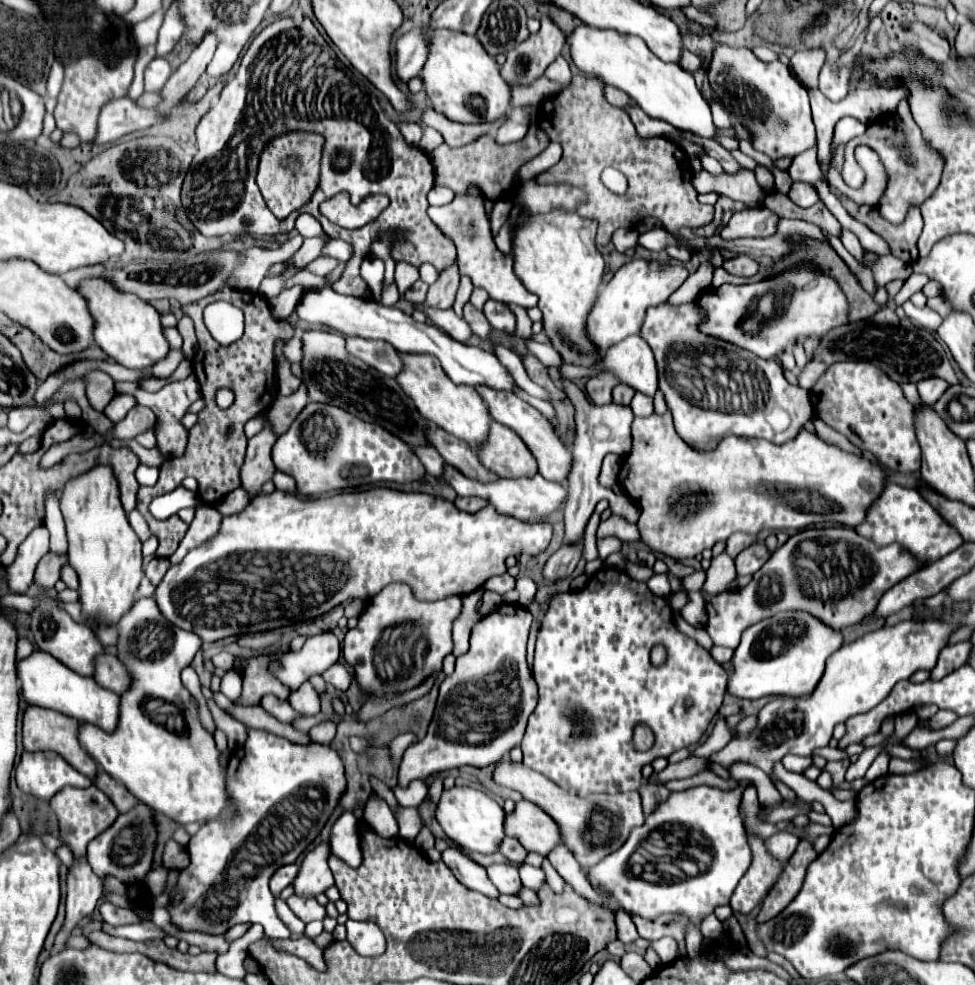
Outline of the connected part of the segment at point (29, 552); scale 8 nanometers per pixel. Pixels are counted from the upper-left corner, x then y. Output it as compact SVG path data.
M45 526L35 528L23 544L17 548L17 556L13 564L9 564L9 590L13 592L25 592L29 584L33 582L33 574L37 568L37 562L49 552L49 530Z

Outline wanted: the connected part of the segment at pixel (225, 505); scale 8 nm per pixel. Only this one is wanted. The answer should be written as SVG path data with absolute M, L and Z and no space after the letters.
M237 488L237 490L229 492L229 496L225 496L225 500L221 500L221 504L217 504L215 508L217 508L223 516L241 512L241 510L245 508L245 504L249 502L249 498L247 498L245 494L247 494L247 492L245 492L243 488Z

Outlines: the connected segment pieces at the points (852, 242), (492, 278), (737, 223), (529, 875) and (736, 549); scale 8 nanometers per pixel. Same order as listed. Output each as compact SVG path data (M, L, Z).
M843 230L843 232L841 232L841 242L843 242L843 246L849 250L849 254L855 256L855 260L859 262L859 266L863 266L863 264L865 264L865 260L863 260L863 252L865 252L865 250L861 248L857 236L855 236L853 232L849 232L849 230Z
M459 194L455 196L453 202L445 206L439 206L439 208L429 206L427 212L429 212L429 218L441 228L441 232L453 240L457 248L459 272L469 276L473 280L473 286L485 288L491 298L505 302L505 304L513 302L523 308L537 306L537 296L531 294L511 270L511 254L499 252L499 248L493 242L491 228L489 228L489 214L483 208L483 196Z
M753 206L745 208L741 212L735 212L727 226L721 228L721 236L725 240L731 238L767 238L777 232L779 216L773 214L765 206Z
M521 864L521 884L531 888L531 890L539 890L541 884L545 880L545 874L541 868L529 866L529 864Z
M733 534L733 536L729 536L729 540L727 540L725 552L731 554L731 558L735 558L743 548L751 546L755 540L757 540L757 536L749 536L749 534Z

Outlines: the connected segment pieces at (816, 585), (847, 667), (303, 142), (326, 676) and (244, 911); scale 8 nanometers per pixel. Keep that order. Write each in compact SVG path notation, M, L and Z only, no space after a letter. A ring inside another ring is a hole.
M805 528L777 548L745 588L711 598L705 594L709 614L705 630L717 646L737 648L745 628L781 610L803 610L821 618L831 628L841 630L873 614L879 598L919 568L919 562L899 544L877 548L853 528Z
M905 620L889 628L879 628L867 632L865 636L857 638L841 646L829 660L825 674L813 694L801 698L781 698L769 702L759 712L759 726L753 740L753 732L749 738L731 740L723 750L713 754L709 760L719 762L721 766L729 766L737 760L751 762L767 772L773 784L784 800L789 801L793 807L797 805L796 794L785 784L773 776L773 762L781 760L785 754L799 754L811 756L815 748L827 746L833 734L833 726L845 722L853 714L861 714L877 706L897 684L899 680L907 680L917 670L931 670L937 662L939 652L947 646L949 636L955 628L949 624L941 624L941 620ZM773 736L779 738L779 744L773 744Z
M291 132L275 138L261 156L257 186L265 198L265 204L277 218L289 216L293 210L299 210L309 202L317 188L319 180L319 160L321 160L323 136L313 132ZM295 160L295 164L291 162Z
M333 664L333 668L327 668L321 678L323 678L327 684L333 684L333 686L339 688L339 690L347 690L349 684L351 684L351 680L353 680L351 674L349 674L341 664Z
M249 728L247 744L241 750L233 752L227 766L229 808L225 808L225 816L221 816L221 820L205 822L187 846L191 864L189 868L181 870L175 886L183 890L185 900L179 906L169 908L171 920L179 924L181 930L199 930L219 936L235 924L257 922L267 930L267 936L289 938L291 932L275 912L275 896L269 890L269 878L277 868L295 862L297 856L307 848L307 844L317 838L345 790L347 780L343 762L331 746L319 742L309 742L307 746L293 744L287 738Z

